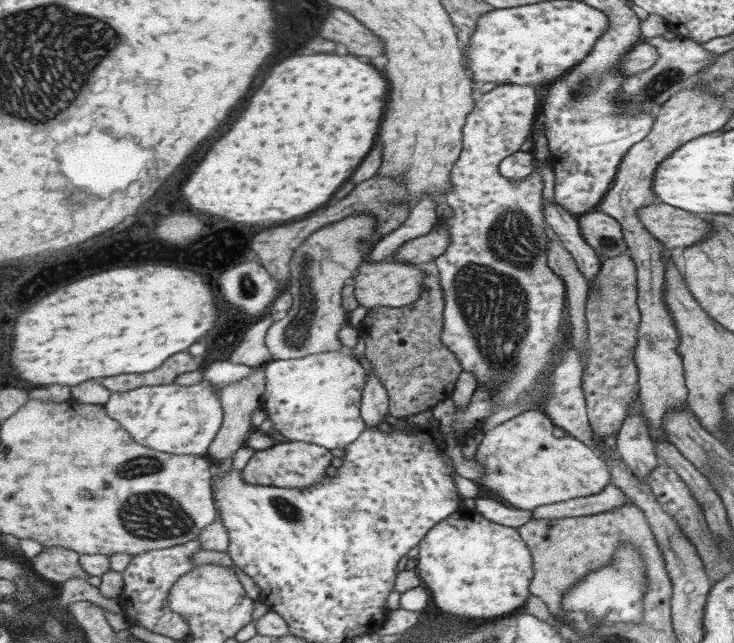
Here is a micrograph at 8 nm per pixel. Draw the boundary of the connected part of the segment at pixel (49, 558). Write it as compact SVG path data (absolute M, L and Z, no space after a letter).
M59 546L45 547L30 560L29 565L49 582L56 584L73 580L73 578L89 580L90 577L81 565L81 555L67 548L59 548Z

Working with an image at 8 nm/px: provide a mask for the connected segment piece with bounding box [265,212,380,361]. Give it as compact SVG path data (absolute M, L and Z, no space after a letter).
M361 212L347 216L335 224L327 224L321 230L313 232L307 240L295 250L291 258L291 289L289 292L294 297L294 306L286 316L278 316L275 325L267 332L265 344L267 344L274 361L285 361L294 359L303 359L307 356L321 355L322 353L331 353L346 350L346 347L339 340L341 328L346 326L349 318L349 312L343 308L343 288L357 275L357 270L365 261L363 253L373 252L377 240L377 220L373 214Z

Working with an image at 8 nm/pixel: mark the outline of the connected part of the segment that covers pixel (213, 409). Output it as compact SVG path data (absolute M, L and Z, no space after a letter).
M207 380L193 386L173 383L143 386L127 392L112 393L105 408L141 445L169 453L201 455L210 452L211 444L224 424L221 394L222 389Z

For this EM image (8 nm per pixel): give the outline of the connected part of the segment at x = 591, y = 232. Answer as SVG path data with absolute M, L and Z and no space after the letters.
M599 211L578 216L579 232L583 240L600 258L611 258L627 252L622 227L612 216Z

